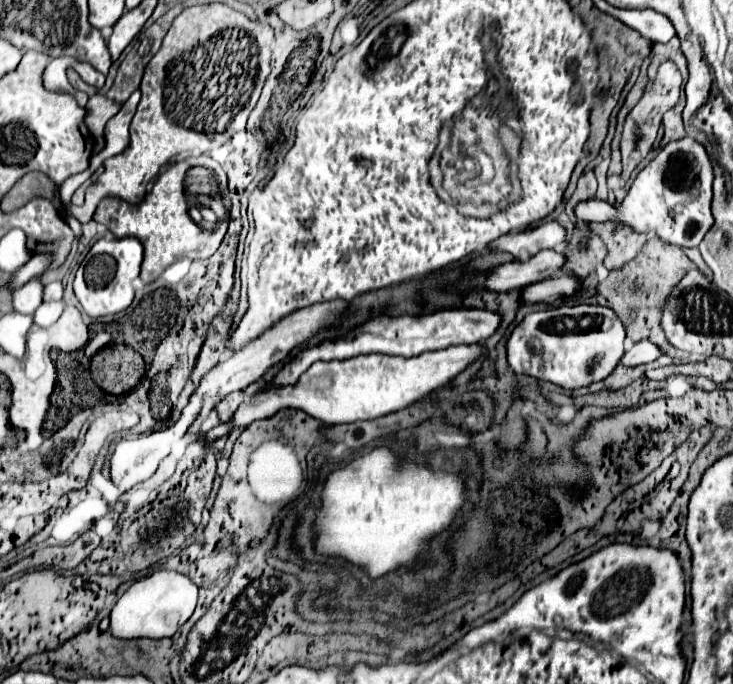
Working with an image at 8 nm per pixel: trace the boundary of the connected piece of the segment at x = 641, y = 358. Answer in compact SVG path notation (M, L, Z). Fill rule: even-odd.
M640 341L634 343L622 357L622 365L642 365L642 363L652 363L658 357L662 357L664 351L654 345L652 341Z

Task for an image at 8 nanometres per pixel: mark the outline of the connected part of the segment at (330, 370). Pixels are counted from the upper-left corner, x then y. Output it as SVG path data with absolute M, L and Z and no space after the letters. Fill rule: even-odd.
M484 343L456 345L440 351L422 353L416 357L394 357L394 355L358 355L344 361L318 361L306 373L300 375L296 385L288 385L288 389L276 389L258 393L252 399L244 401L234 413L232 421L212 429L208 433L208 441L226 435L230 427L246 427L256 419L272 417L276 411L284 407L296 407L306 411L308 415L328 423L354 423L364 419L378 419L382 415L400 411L428 395L432 389L446 385L458 373L462 373L468 365L486 355Z

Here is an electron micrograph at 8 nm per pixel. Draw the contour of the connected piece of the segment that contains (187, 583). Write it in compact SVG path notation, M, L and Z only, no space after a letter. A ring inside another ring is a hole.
M158 571L150 577L138 579L130 589L118 599L110 613L110 631L120 639L162 639L172 637L194 613L198 599L198 587L184 575L176 571Z

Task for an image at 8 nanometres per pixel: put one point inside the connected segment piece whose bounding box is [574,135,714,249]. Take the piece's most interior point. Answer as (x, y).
(671, 196)

